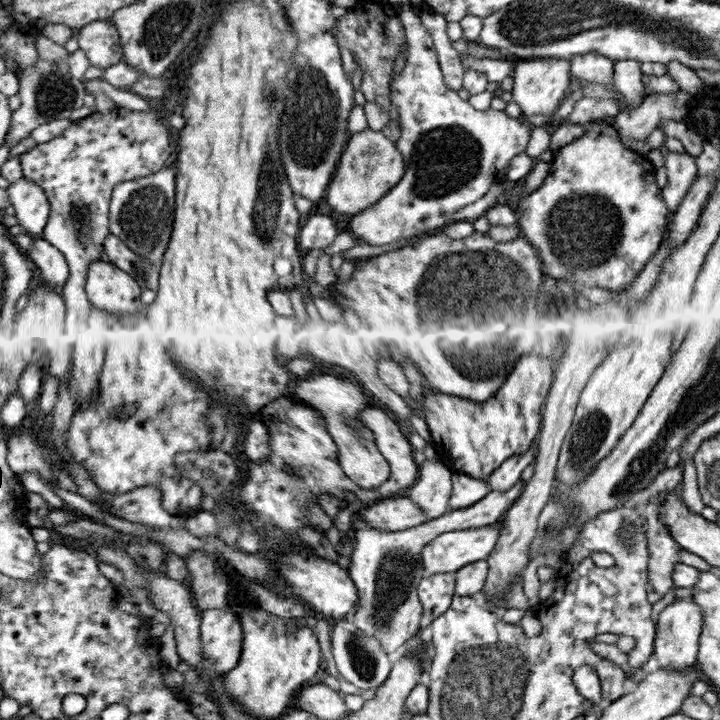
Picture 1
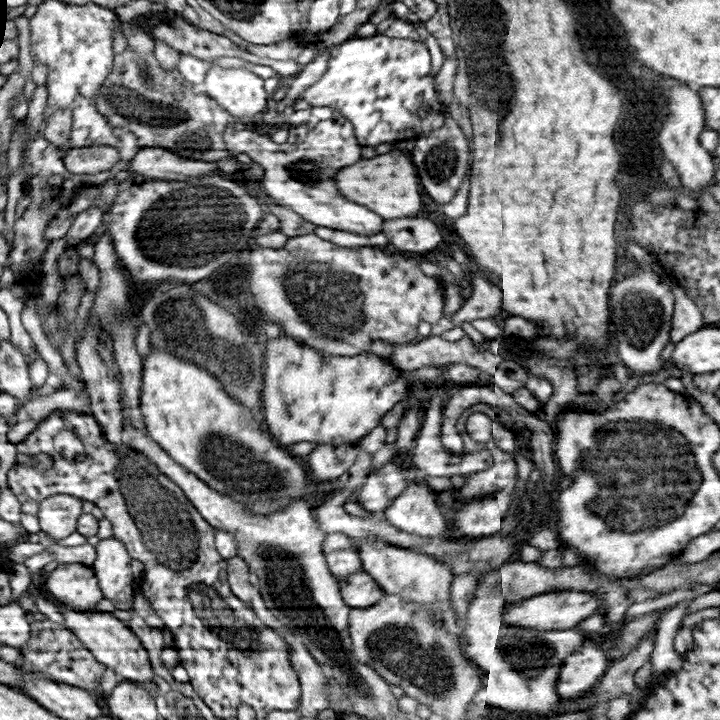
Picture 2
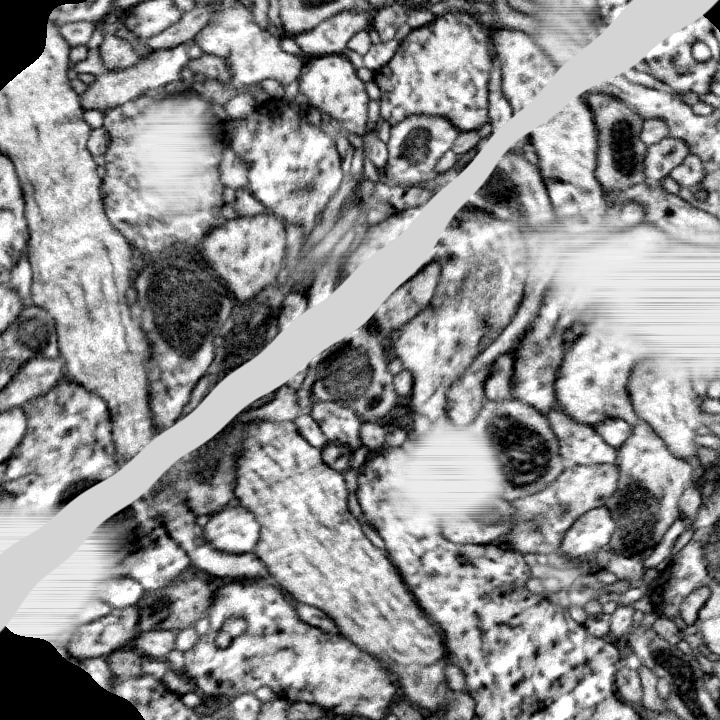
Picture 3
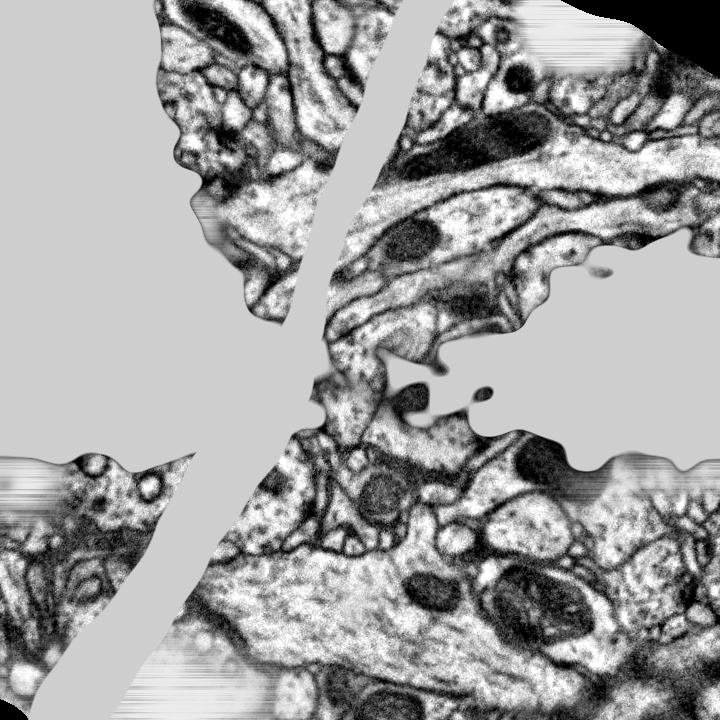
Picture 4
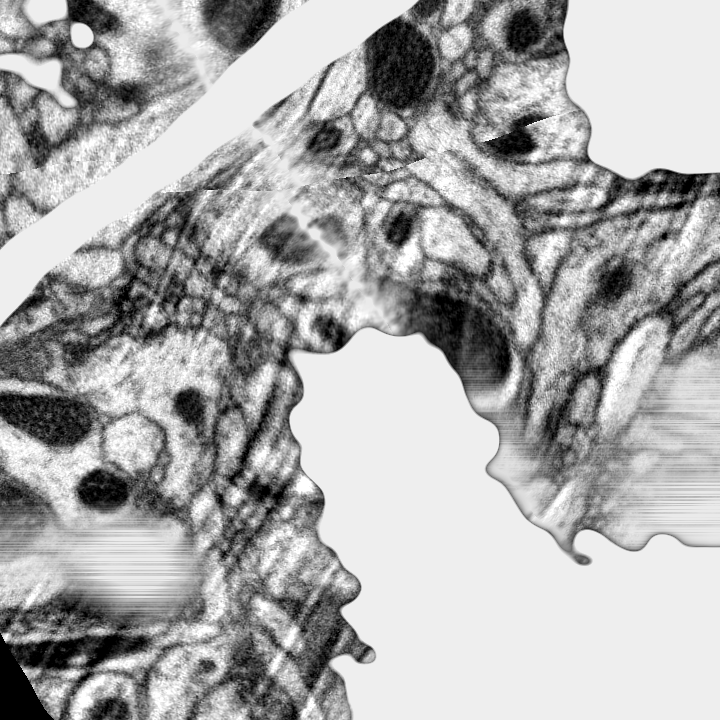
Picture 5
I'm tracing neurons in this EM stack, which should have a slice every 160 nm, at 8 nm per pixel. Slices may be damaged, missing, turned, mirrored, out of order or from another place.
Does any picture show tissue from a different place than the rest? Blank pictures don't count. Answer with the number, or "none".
5

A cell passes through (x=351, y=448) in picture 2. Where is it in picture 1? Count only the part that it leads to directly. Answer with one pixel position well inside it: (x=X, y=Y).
(x=507, y=478)

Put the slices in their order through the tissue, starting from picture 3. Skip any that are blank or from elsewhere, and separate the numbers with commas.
3, 4, 1, 2

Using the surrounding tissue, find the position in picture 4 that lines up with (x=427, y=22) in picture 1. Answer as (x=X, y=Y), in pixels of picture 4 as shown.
(x=693, y=539)

